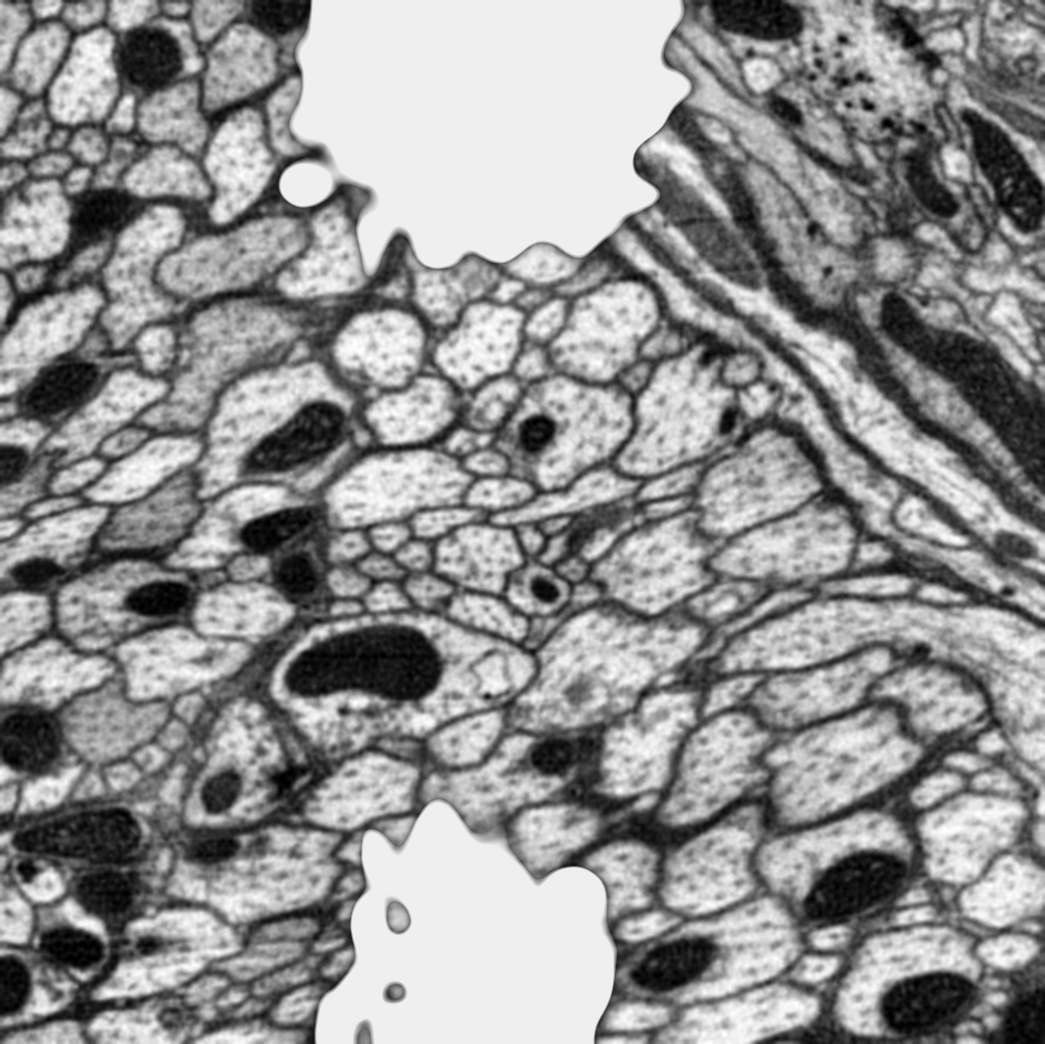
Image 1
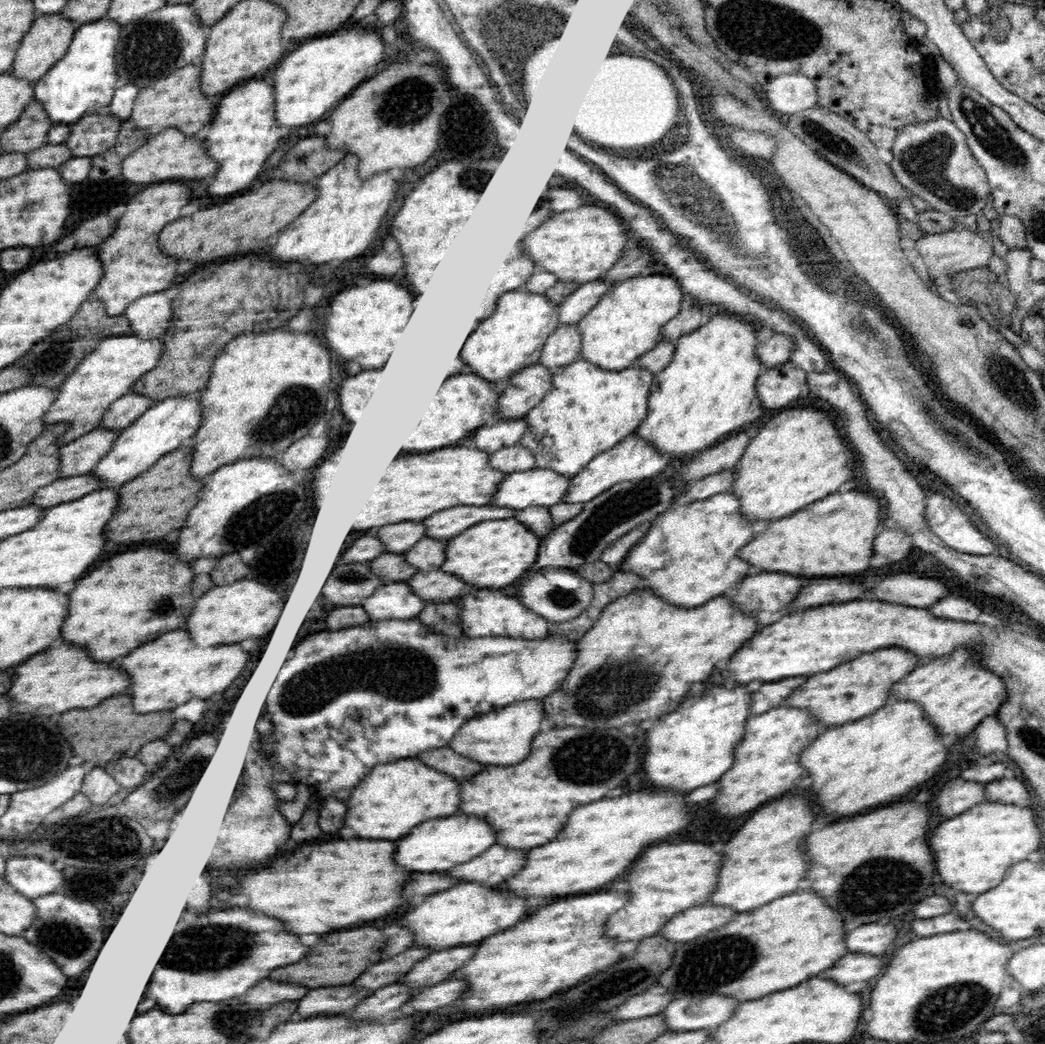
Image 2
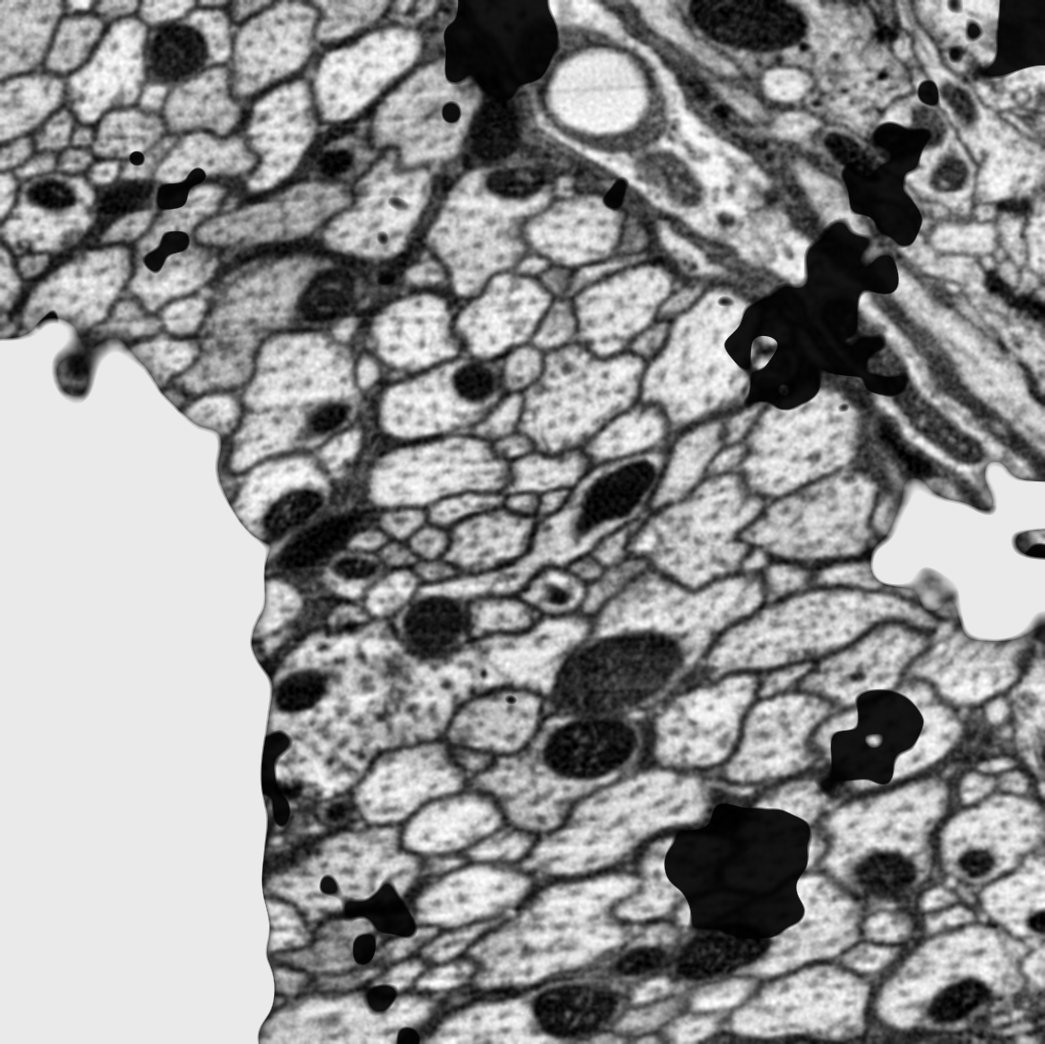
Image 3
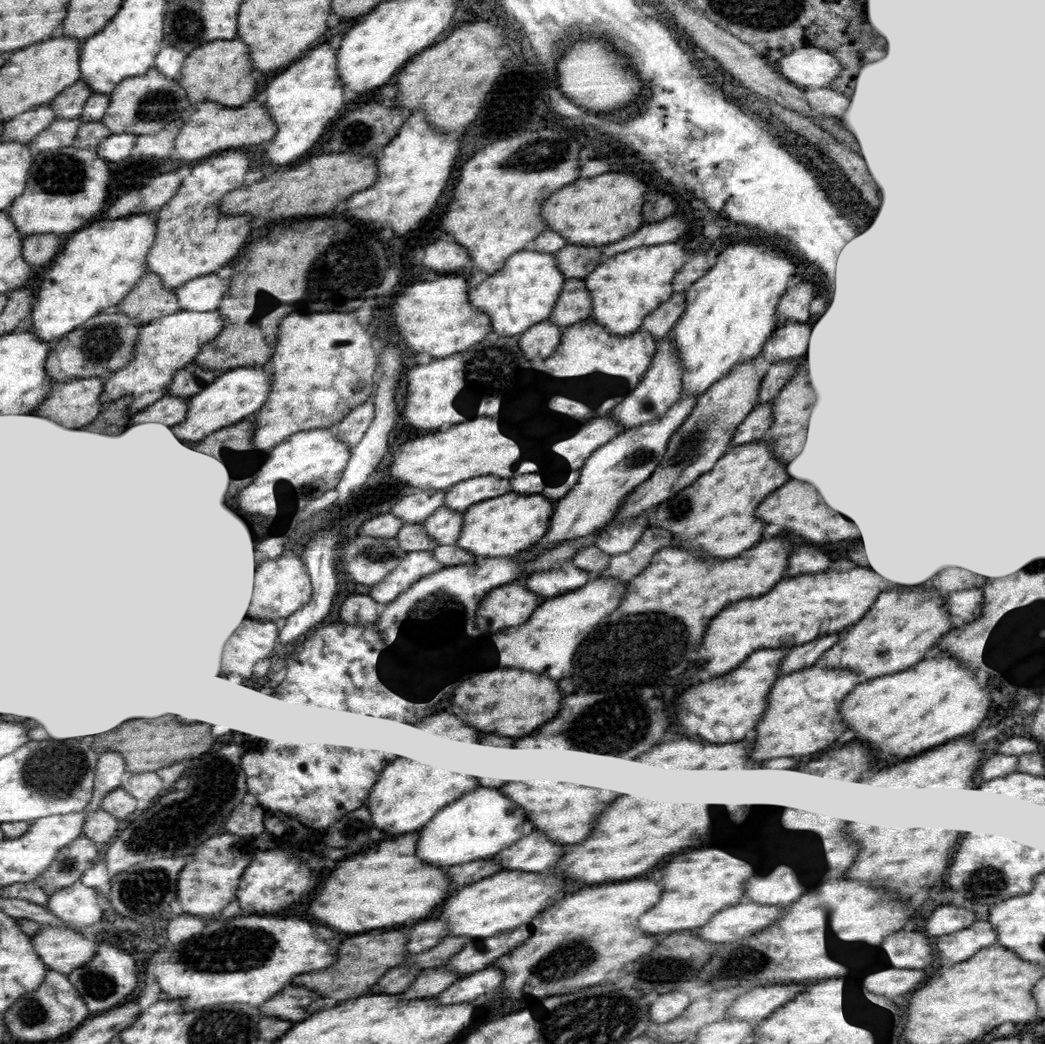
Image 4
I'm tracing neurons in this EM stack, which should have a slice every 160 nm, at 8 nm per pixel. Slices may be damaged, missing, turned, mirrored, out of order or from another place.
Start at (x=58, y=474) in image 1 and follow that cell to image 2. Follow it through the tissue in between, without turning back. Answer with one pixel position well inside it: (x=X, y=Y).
(x=84, y=455)

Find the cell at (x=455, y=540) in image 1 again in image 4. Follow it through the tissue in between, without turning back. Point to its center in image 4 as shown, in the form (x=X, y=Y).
(x=506, y=526)

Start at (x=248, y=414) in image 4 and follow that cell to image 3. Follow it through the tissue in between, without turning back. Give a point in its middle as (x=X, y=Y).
(x=208, y=420)

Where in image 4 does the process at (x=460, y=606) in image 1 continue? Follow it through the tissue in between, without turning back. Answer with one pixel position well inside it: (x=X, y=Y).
(x=510, y=607)

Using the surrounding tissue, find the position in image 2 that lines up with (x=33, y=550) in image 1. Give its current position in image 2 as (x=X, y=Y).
(x=21, y=555)

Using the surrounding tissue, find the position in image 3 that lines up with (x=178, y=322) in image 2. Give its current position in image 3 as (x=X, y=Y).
(x=194, y=330)

